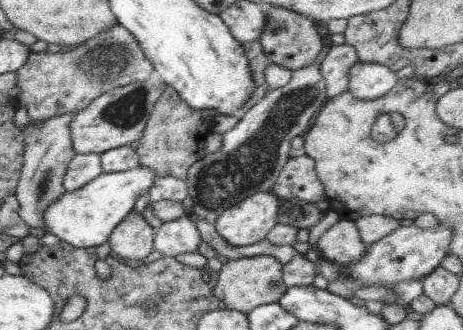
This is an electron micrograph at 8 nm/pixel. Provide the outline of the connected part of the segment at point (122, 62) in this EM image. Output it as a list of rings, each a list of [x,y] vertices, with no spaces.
[[[115,24],[115,26],[111,26],[111,28],[107,28],[105,32],[99,32],[99,34],[95,36],[95,38],[91,38],[91,40],[85,40],[83,44],[79,44],[77,48],[72,48],[71,51],[65,51],[65,52],[59,51],[57,53],[31,51],[29,54],[29,58],[27,58],[27,62],[25,62],[25,64],[21,68],[16,70],[16,72],[19,74],[17,76],[17,86],[21,88],[21,91],[19,92],[16,98],[18,102],[17,106],[26,107],[29,120],[37,124],[37,121],[43,121],[53,116],[59,116],[67,113],[74,113],[75,111],[82,110],[88,104],[91,104],[91,101],[94,97],[98,97],[99,95],[107,91],[113,91],[114,88],[122,87],[127,84],[131,84],[132,82],[147,81],[149,76],[151,76],[151,72],[153,72],[153,70],[154,68],[152,62],[144,55],[144,52],[139,42],[137,42],[135,36],[133,36],[133,34],[131,34],[131,32],[129,32],[129,30],[127,30],[124,26]]]

